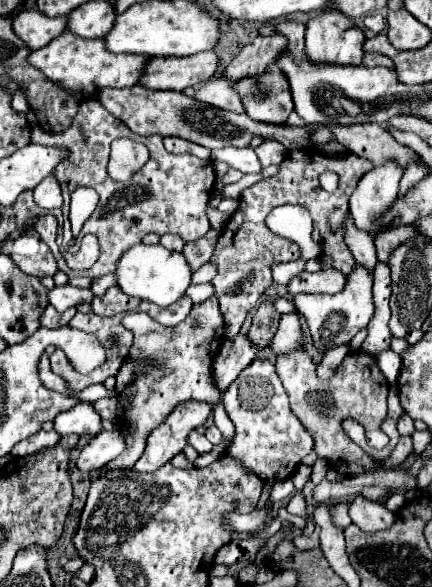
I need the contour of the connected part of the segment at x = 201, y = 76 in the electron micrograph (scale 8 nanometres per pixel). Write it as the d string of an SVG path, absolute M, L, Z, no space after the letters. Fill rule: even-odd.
M198 52L182 58L150 58L140 74L138 84L152 90L178 90L182 92L188 86L206 82L216 74L218 56L210 52Z

